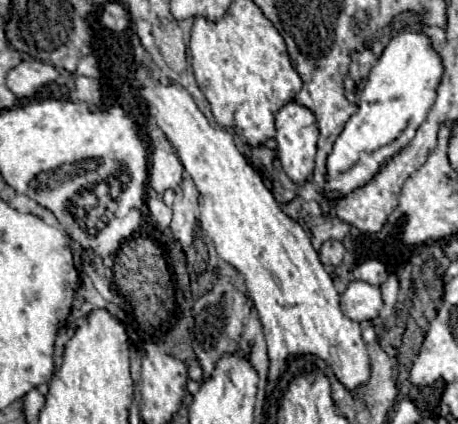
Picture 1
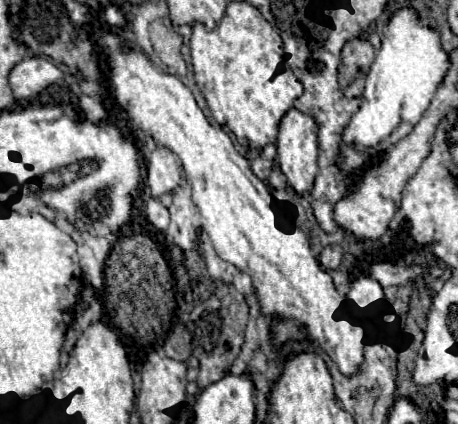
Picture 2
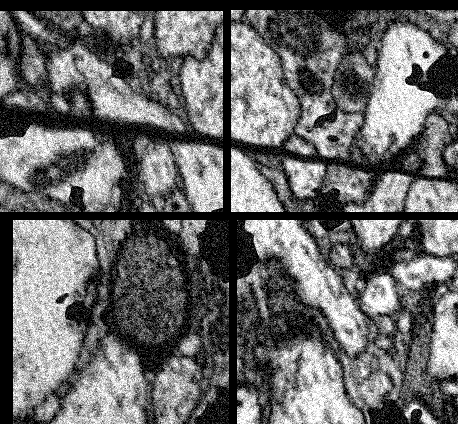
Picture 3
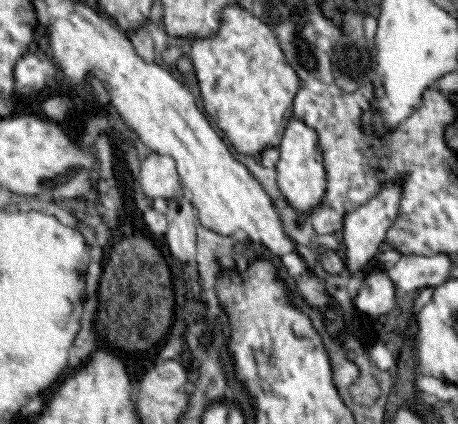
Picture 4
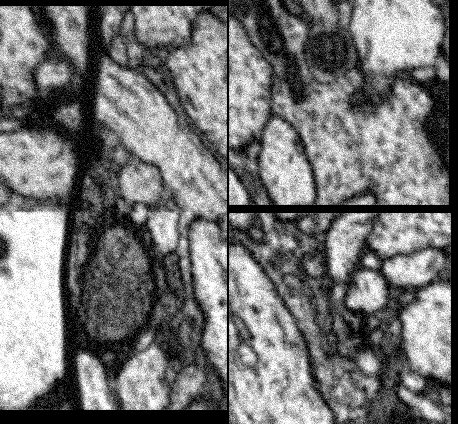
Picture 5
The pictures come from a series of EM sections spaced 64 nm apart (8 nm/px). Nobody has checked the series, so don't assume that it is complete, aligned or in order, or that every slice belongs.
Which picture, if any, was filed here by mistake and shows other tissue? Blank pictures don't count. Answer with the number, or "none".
none

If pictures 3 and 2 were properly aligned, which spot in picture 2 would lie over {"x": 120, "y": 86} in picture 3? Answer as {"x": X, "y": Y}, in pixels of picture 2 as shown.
{"x": 131, "y": 54}

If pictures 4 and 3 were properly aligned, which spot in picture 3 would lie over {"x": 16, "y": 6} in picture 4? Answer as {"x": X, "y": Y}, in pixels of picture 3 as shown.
{"x": 4, "y": 39}

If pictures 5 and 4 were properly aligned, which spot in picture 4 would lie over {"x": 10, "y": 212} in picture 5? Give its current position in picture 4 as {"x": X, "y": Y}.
{"x": 0, "y": 225}

